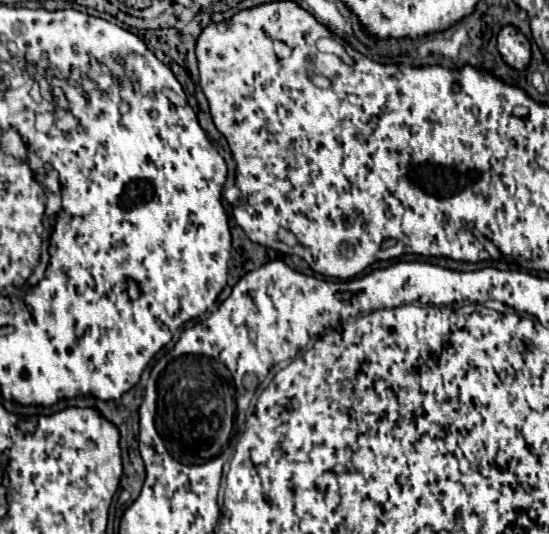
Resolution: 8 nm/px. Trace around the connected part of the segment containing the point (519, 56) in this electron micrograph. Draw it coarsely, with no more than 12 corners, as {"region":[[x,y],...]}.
{"region":[[516,26],[498,34],[504,62],[522,70],[530,62],[530,42]]}

